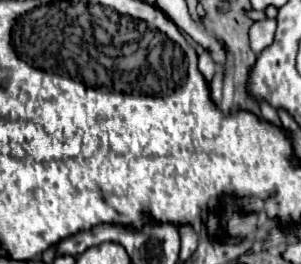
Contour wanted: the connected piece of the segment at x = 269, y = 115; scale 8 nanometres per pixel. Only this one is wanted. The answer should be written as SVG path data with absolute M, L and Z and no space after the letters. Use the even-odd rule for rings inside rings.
M260 100L260 110L262 110L262 118L264 118L264 120L280 126L280 118L278 118L278 114L276 114L276 108L272 108L268 102Z

